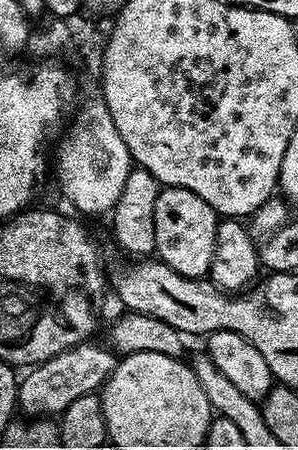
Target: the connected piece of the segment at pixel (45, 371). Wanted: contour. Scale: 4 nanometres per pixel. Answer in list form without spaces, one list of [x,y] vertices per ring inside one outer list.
[[[93,343],[77,344],[55,354],[50,360],[32,365],[26,371],[29,373],[22,375],[17,385],[18,405],[29,412],[60,414],[67,406],[71,406],[71,402],[75,402],[75,398],[83,398],[83,394],[88,392],[97,392],[117,369],[118,357],[108,347],[100,348]]]

